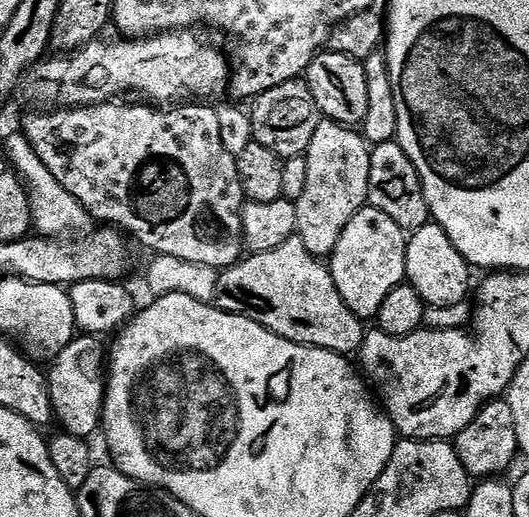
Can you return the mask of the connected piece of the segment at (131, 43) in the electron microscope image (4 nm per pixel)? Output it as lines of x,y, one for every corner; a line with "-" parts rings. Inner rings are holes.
202,28
164,30
144,38
122,36
119,42
105,42
105,37
99,36
70,54
55,53
35,62
22,75
17,93
30,108
95,106
117,99
125,90
147,94
154,104
210,100
213,94
227,89
230,66
214,51
205,33
209,34

